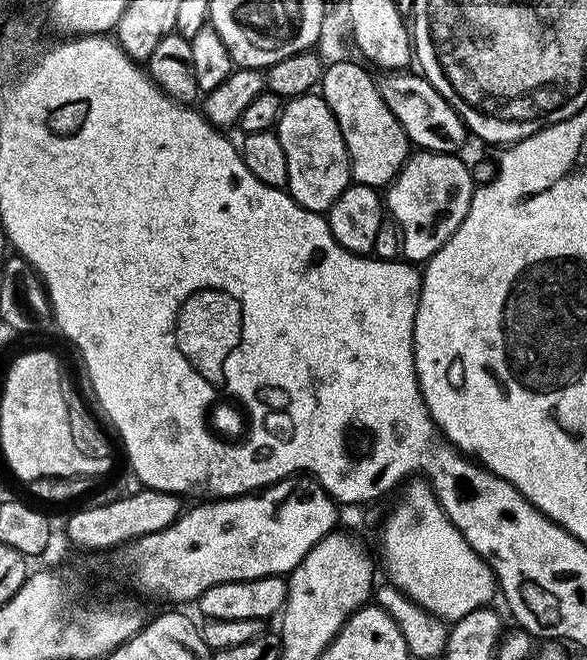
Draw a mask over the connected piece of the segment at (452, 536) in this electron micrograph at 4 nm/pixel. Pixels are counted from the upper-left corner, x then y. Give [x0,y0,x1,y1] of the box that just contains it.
[379,478,498,622]

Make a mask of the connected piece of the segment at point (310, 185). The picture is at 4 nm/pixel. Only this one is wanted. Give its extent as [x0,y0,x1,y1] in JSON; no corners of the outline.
[274,95,353,200]

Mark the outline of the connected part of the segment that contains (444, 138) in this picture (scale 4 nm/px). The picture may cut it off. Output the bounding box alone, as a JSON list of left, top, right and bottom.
[378,70,466,153]

